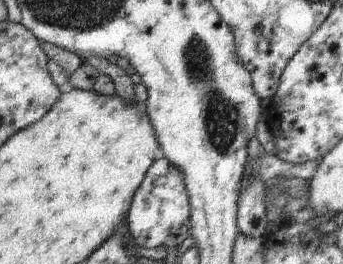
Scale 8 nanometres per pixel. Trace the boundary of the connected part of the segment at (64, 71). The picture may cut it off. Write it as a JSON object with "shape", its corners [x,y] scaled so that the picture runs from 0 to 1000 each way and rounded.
{"shape":[[[114,148],[111,163],[117,163],[117,182],[134,205],[137,258],[155,311],[172,337],[181,337],[181,322],[198,322],[210,277],[248,231],[239,231],[224,208],[204,201],[198,189],[134,163],[122,148]]]}

